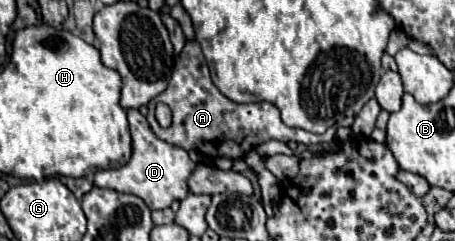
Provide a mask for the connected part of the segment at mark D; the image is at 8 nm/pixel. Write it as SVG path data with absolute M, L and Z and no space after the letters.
M138 110L128 112L128 124L130 124L130 136L132 136L132 156L130 156L130 160L120 168L110 168L110 170L96 172L94 174L94 186L138 196L146 202L146 206L150 210L168 208L174 200L186 198L186 194L188 194L186 180L196 166L190 160L188 152L180 146L168 144L168 142L160 140L158 136L154 136L146 118Z

